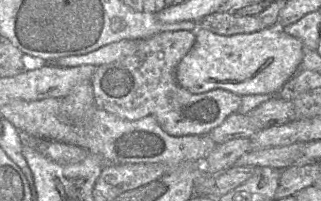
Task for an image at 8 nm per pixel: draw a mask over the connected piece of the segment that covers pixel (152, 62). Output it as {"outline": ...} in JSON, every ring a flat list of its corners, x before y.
{"outline":[[195,31,159,32,140,40,134,53,115,62,97,67,91,79,95,106,127,120,152,117,172,136,208,135,211,130,222,124,229,115,238,112,241,96,224,89,214,89,196,94,178,84,175,77,176,68,182,58,191,50,195,40]]}

